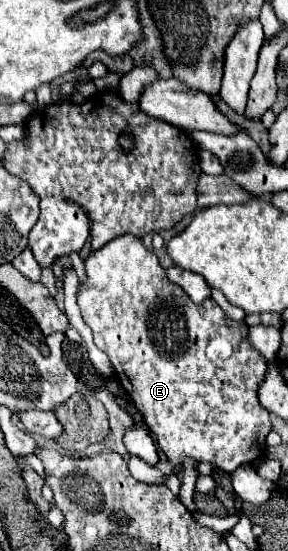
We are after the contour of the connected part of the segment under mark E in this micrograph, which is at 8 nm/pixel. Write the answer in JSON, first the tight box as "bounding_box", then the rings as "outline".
{"bounding_box":[76,235,272,511],"outline":[[[122,235],[122,237],[116,237],[112,239],[110,243],[106,243],[102,249],[98,251],[92,251],[88,255],[88,259],[84,261],[84,269],[86,269],[86,279],[80,281],[80,287],[78,287],[78,293],[76,293],[76,299],[78,299],[78,307],[82,311],[82,317],[84,317],[84,323],[92,329],[92,335],[94,335],[94,345],[104,351],[108,355],[108,359],[112,361],[112,367],[114,371],[118,373],[118,379],[122,383],[122,387],[126,389],[126,393],[132,397],[136,409],[142,413],[144,421],[150,425],[154,437],[156,437],[156,443],[160,447],[160,451],[166,455],[166,459],[170,463],[182,463],[184,465],[184,483],[180,487],[180,497],[182,497],[182,503],[188,507],[188,511],[196,511],[196,505],[192,503],[192,491],[194,491],[194,485],[192,481],[196,479],[196,469],[194,469],[194,461],[206,461],[206,463],[214,463],[216,467],[224,469],[224,471],[236,471],[238,467],[242,465],[250,465],[254,463],[258,457],[262,457],[264,449],[266,449],[266,437],[268,433],[272,431],[272,423],[270,423],[270,413],[258,403],[258,383],[264,379],[264,373],[266,373],[266,359],[262,359],[246,341],[246,331],[248,331],[248,325],[242,323],[242,321],[232,321],[224,315],[224,311],[212,301],[212,299],[206,299],[204,303],[196,305],[190,301],[190,297],[174,283],[170,283],[170,279],[166,279],[166,269],[160,265],[158,257],[148,251],[142,241],[134,235]]]}

